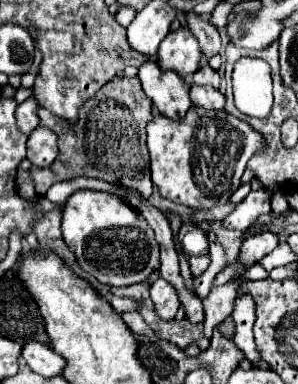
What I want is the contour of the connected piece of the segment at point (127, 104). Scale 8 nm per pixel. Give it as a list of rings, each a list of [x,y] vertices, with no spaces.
[[[114,77],[112,81],[108,81],[92,99],[88,99],[78,113],[78,121],[76,125],[68,125],[68,121],[64,121],[62,117],[56,117],[54,113],[50,113],[48,109],[40,109],[40,125],[52,129],[58,135],[58,159],[52,163],[56,165],[56,177],[52,169],[40,169],[40,167],[30,167],[30,175],[36,183],[36,193],[44,195],[48,191],[50,185],[54,185],[54,181],[66,181],[66,179],[76,179],[80,175],[86,177],[96,177],[96,179],[104,179],[110,183],[120,183],[126,187],[134,187],[138,189],[146,199],[152,195],[152,179],[150,179],[150,157],[148,157],[148,147],[146,147],[146,125],[148,121],[154,119],[152,113],[152,101],[146,97],[146,93],[142,91],[140,79],[138,77]]]

